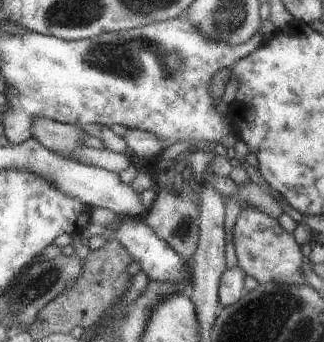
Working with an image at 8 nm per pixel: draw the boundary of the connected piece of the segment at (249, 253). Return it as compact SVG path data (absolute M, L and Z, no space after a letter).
M254 207L243 208L242 214L236 219L232 227L233 249L235 249L239 266L246 275L254 277L259 284L265 282L284 284L307 284L303 276L301 263L305 257L301 253L301 244L293 237L292 233L285 231L270 215Z

